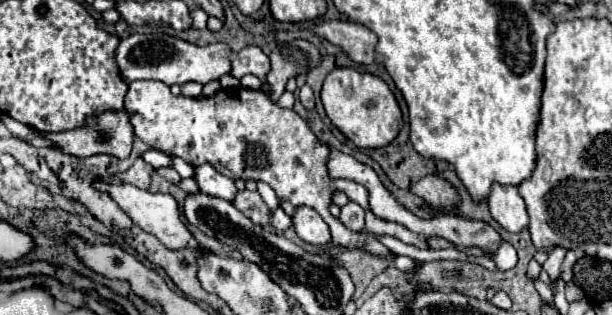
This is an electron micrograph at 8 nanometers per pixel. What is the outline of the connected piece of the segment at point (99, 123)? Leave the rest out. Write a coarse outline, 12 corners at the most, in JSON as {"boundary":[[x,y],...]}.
{"boundary":[[123,112],[87,118],[85,126],[41,134],[59,150],[89,158],[127,158],[133,128]]}

